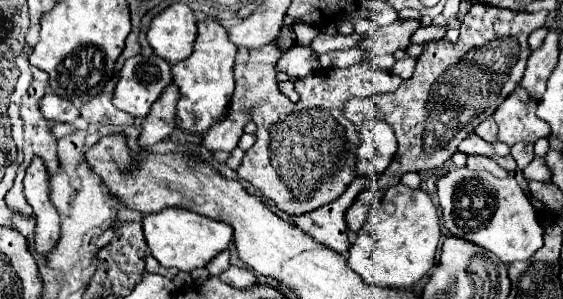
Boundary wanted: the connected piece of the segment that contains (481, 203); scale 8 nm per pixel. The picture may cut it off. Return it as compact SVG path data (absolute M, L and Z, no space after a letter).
M466 168L450 170L436 184L442 206L444 226L452 236L462 236L482 248L488 248L504 264L528 262L544 244L544 232L536 210L514 178L494 178L490 172L470 172Z

